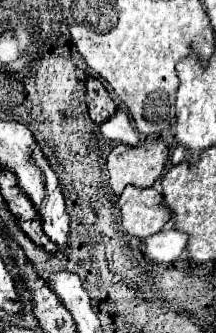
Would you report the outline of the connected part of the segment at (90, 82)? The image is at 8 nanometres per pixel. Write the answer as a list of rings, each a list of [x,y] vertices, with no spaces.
[[[88,78],[86,80],[86,106],[90,112],[90,118],[100,124],[106,120],[106,116],[112,116],[116,112],[116,104],[112,102],[110,94],[102,86],[98,78]]]

